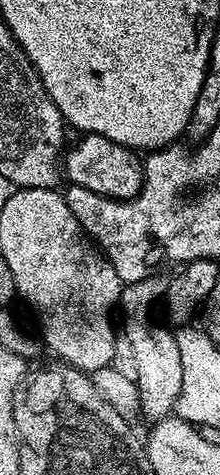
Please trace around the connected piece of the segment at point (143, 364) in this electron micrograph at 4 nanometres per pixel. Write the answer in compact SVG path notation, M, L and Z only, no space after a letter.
M151 277L141 279L135 283L123 286L118 306L116 308L116 319L120 324L120 331L129 338L133 346L134 359L137 359L137 370L135 383L140 389L140 405L142 415L157 421L167 418L175 410L175 404L182 392L182 378L184 377L184 365L180 359L179 336L169 331L169 326L161 327L154 323L150 314L154 306L159 306L160 300L166 294L167 280Z

